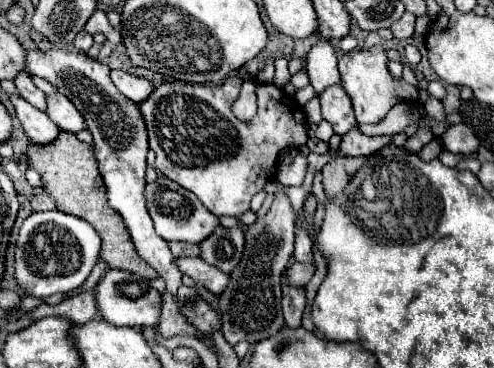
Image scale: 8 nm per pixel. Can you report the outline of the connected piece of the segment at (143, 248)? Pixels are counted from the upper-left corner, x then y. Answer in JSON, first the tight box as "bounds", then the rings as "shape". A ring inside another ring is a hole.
{"bounds":[27,50,213,348],"shape":[[[27,50],[27,70],[35,76],[41,76],[55,84],[75,106],[79,106],[79,112],[87,120],[87,130],[93,134],[93,146],[97,152],[99,170],[103,174],[105,186],[107,186],[107,198],[113,210],[121,214],[121,218],[127,224],[127,230],[133,238],[133,244],[141,258],[149,262],[157,274],[165,280],[167,292],[163,294],[163,316],[159,320],[157,332],[165,338],[171,336],[199,336],[209,348],[213,348],[213,340],[209,336],[203,336],[193,328],[193,324],[179,312],[177,308],[177,288],[181,286],[181,270],[177,268],[175,256],[169,250],[169,244],[157,236],[151,216],[147,212],[145,204],[145,170],[147,170],[147,150],[149,150],[149,138],[147,138],[147,126],[143,122],[143,114],[139,110],[139,104],[125,98],[117,86],[109,78],[109,68],[97,60],[91,60],[87,54],[75,54],[69,50]]]}

